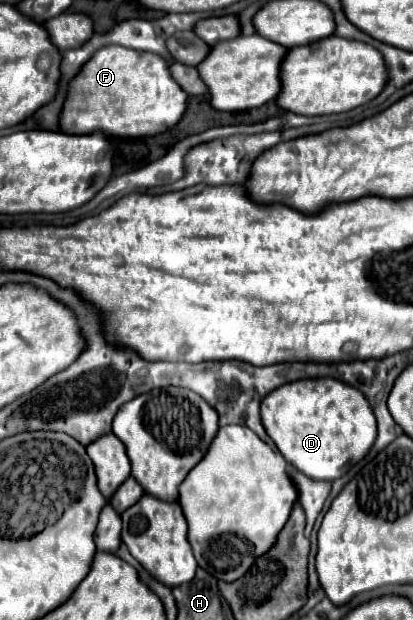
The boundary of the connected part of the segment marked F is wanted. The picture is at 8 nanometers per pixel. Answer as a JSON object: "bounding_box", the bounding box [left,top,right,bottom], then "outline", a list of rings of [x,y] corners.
{"bounding_box":[61,47,187,137],"outline":[[[103,47],[71,81],[61,113],[61,129],[69,135],[105,131],[117,137],[157,135],[177,125],[187,109],[187,93],[171,77],[169,63],[159,55]]]}

